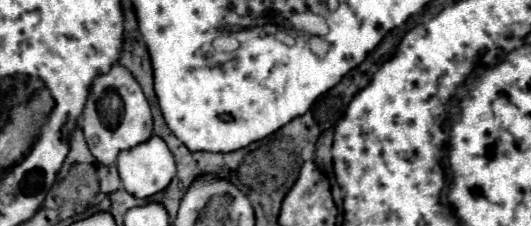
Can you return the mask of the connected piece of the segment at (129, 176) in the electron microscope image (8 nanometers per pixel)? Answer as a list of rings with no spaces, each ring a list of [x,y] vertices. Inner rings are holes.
[[[152,136],[148,144],[122,152],[116,160],[124,190],[136,198],[150,198],[162,192],[176,174],[174,158],[162,138]]]

